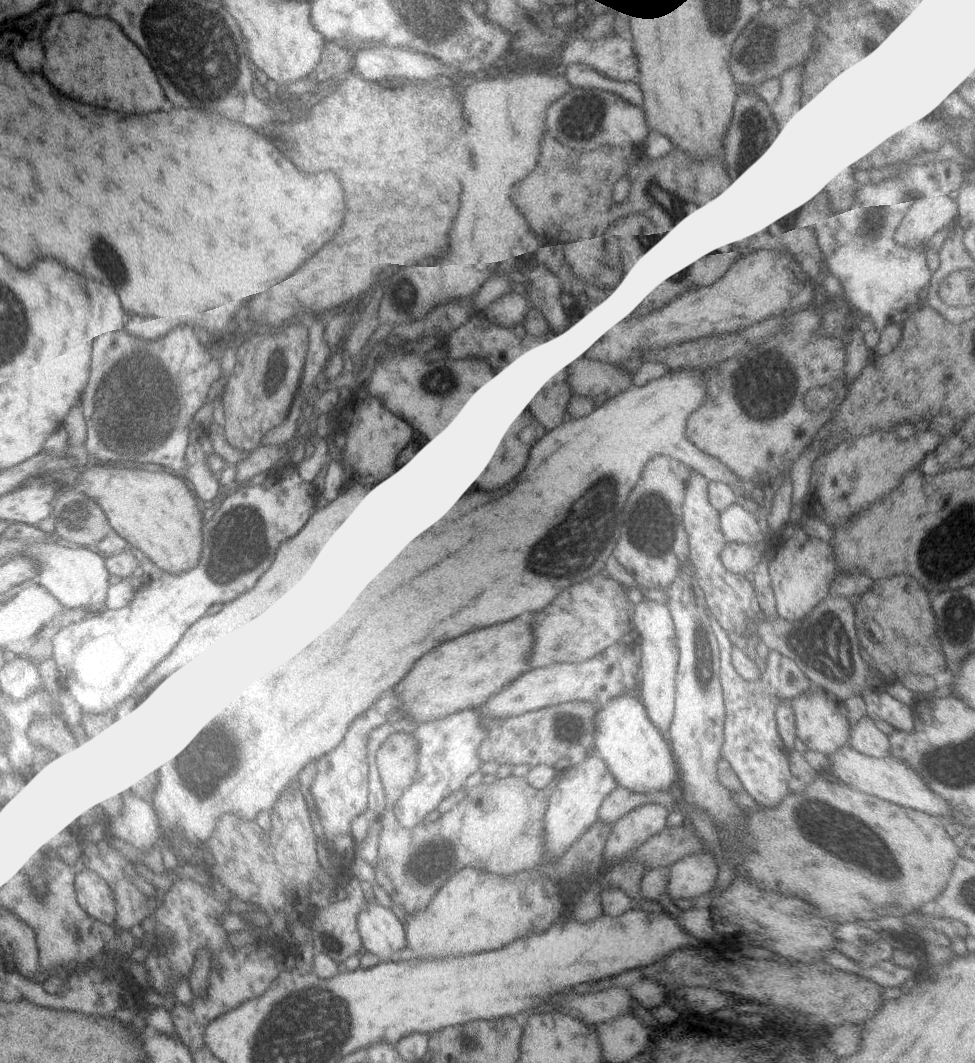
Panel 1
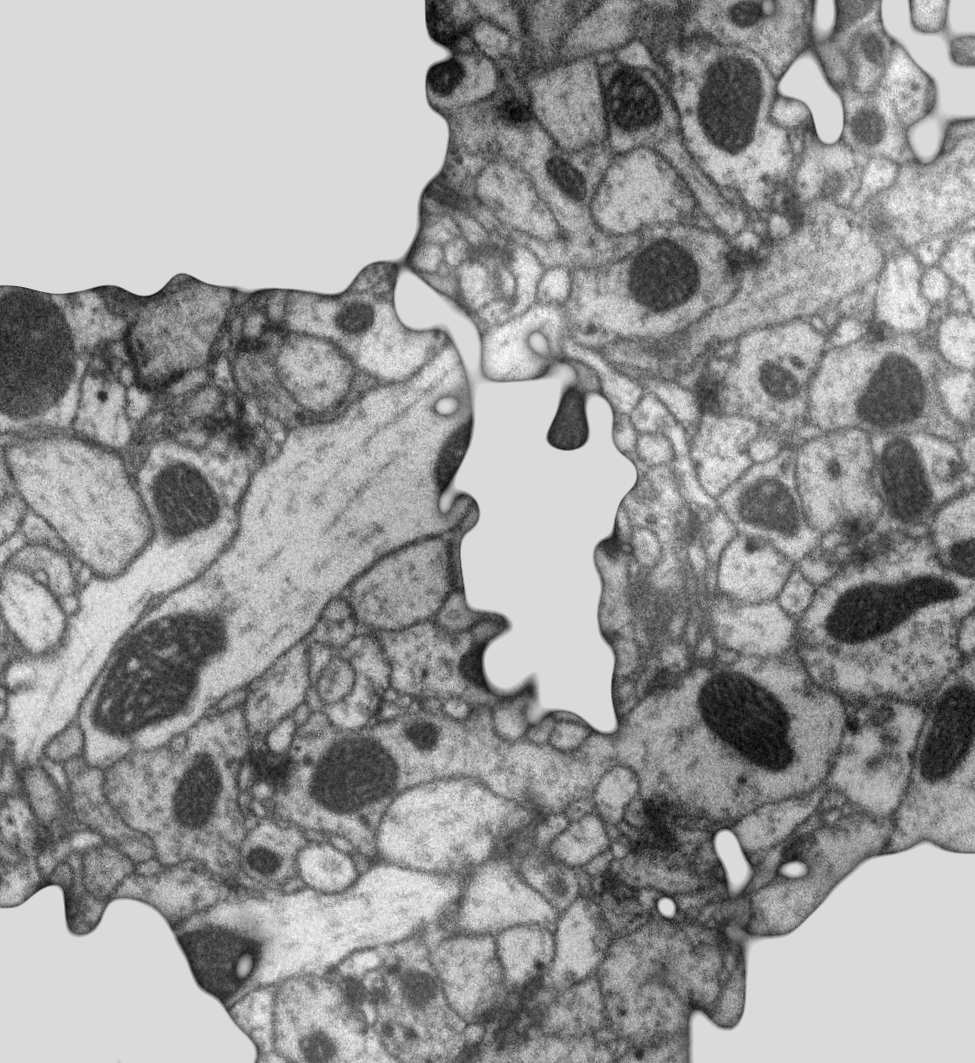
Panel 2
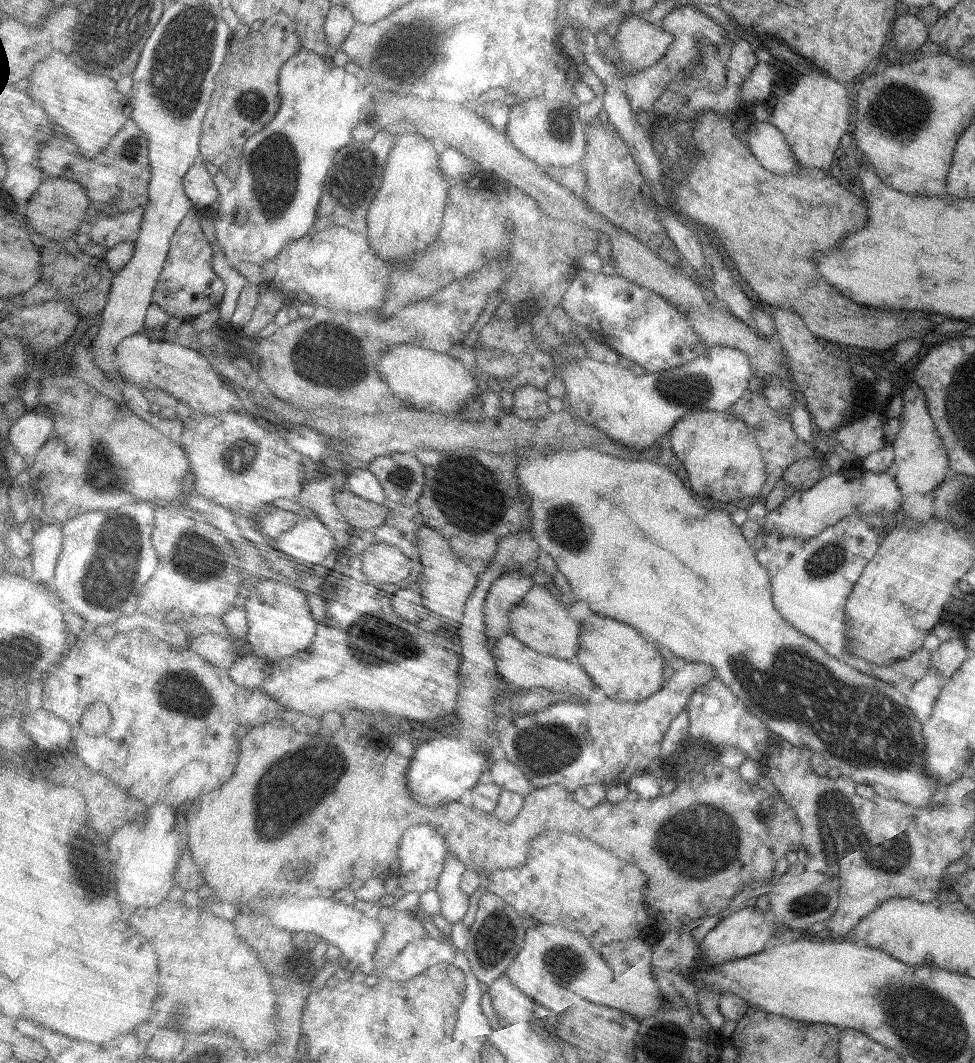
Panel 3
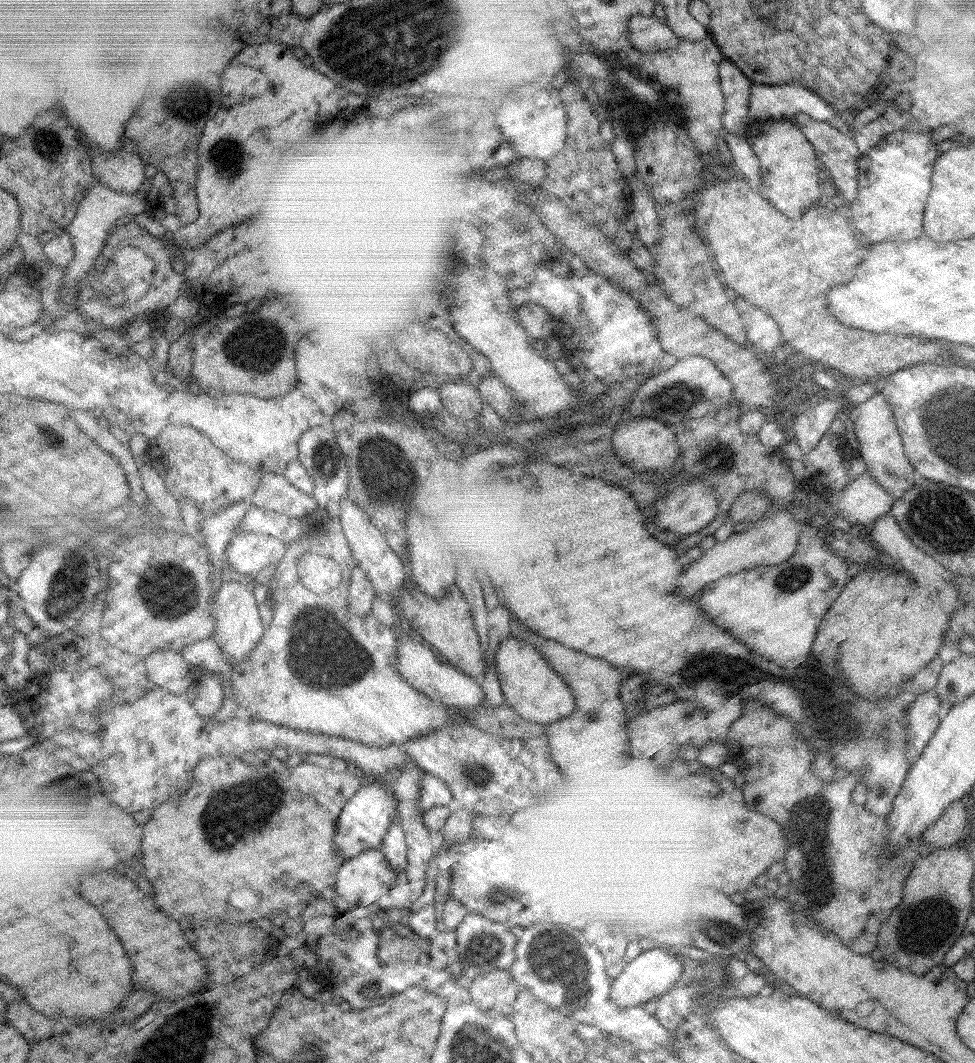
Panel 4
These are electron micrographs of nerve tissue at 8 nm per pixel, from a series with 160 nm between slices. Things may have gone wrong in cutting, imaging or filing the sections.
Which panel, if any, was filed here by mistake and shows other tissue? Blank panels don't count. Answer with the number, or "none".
none

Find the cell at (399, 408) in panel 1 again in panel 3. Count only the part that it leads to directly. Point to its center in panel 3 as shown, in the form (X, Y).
(636, 411)

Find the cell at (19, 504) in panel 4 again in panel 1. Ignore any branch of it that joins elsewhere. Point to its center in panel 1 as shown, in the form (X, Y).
(942, 527)

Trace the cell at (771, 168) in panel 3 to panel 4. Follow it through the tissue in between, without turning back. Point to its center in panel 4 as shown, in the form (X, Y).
(744, 157)

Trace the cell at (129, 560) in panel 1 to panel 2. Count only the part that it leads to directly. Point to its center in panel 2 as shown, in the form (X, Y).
(35, 556)

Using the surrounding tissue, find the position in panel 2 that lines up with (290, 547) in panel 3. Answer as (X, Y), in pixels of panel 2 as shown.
(733, 474)

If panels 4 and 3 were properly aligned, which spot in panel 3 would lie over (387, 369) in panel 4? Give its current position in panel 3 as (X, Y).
(461, 387)

